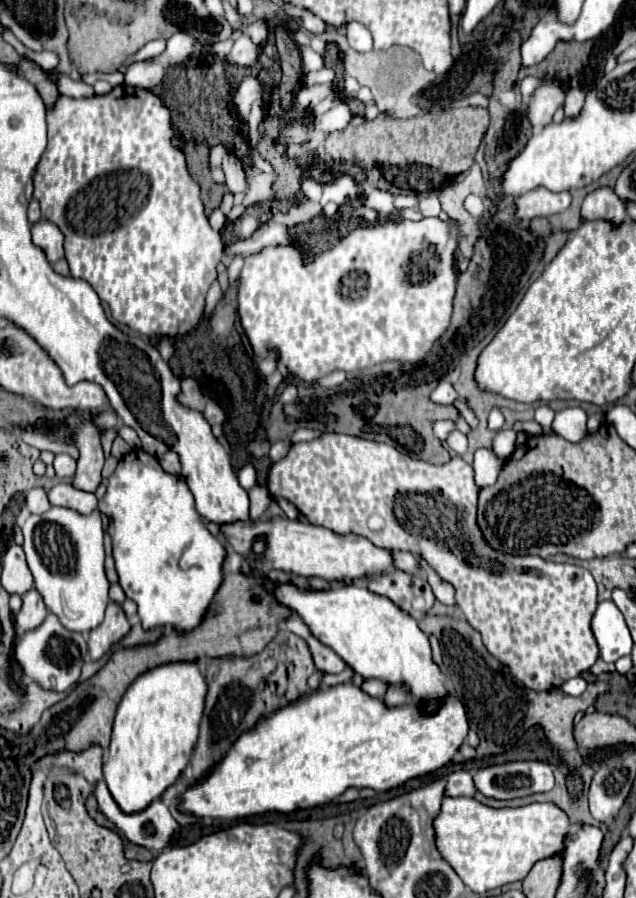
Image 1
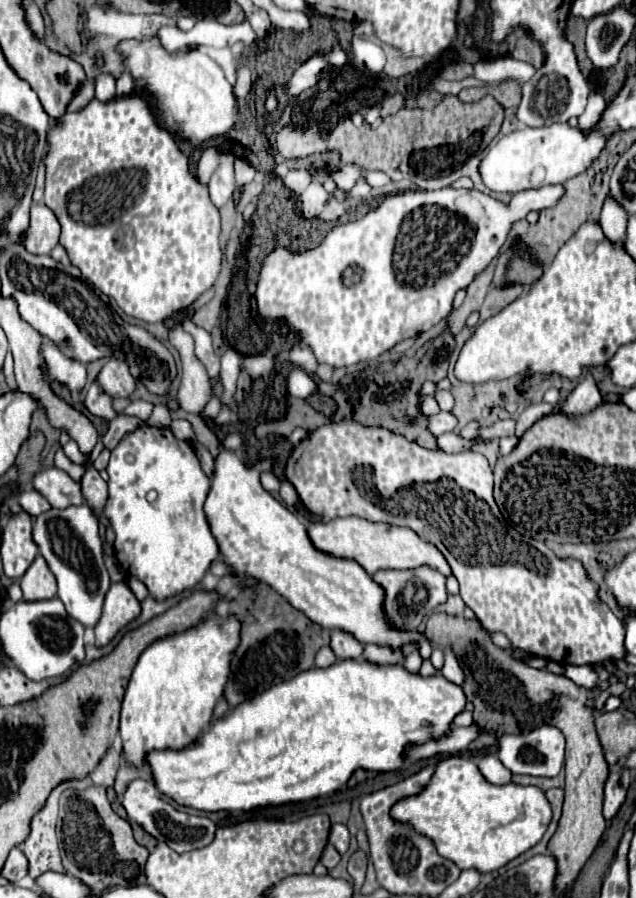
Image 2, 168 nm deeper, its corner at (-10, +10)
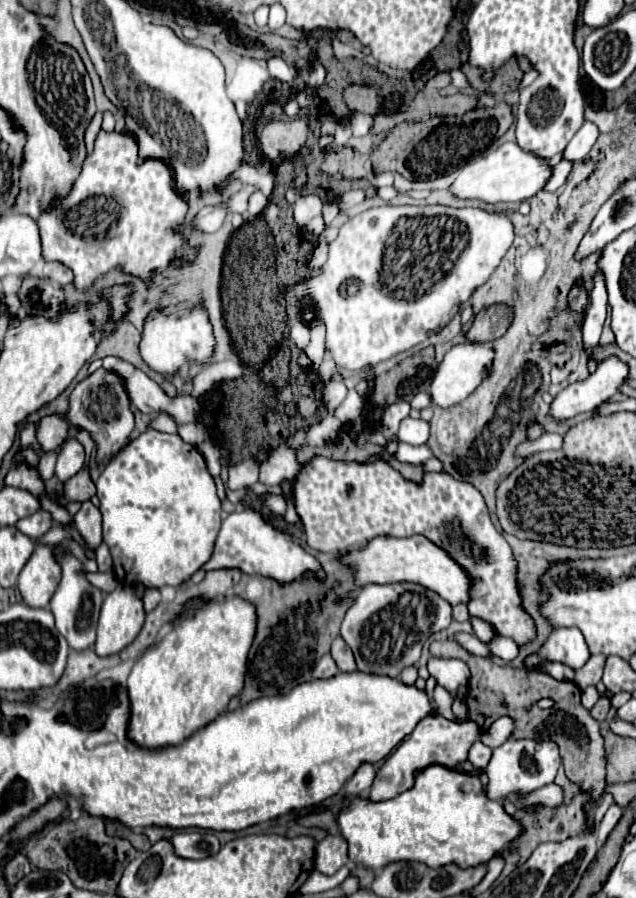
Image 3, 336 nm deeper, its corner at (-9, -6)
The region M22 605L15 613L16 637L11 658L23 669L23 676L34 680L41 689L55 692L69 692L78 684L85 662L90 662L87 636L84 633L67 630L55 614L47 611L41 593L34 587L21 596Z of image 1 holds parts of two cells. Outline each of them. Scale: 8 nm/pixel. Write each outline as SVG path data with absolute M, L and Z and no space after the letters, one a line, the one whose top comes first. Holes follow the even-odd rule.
M34 587L25 591L25 594L21 596L21 601L21 608L13 616L17 634L37 628L49 613L41 593Z
M49 612L40 626L16 635L11 658L23 669L23 676L34 680L41 689L69 692L78 684L85 662L90 662L86 639L84 633L67 630L59 618Z

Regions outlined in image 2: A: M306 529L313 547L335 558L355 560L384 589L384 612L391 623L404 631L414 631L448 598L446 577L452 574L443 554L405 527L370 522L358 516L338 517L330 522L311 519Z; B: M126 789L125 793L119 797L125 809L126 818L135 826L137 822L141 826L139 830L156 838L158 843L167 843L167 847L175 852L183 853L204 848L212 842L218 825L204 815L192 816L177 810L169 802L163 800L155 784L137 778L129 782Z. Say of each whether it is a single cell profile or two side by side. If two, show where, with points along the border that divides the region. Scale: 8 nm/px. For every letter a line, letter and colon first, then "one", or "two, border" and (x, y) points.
A: two, border (371, 574), (382, 568), (409, 568), (426, 564), (434, 567), (446, 576)
B: one

